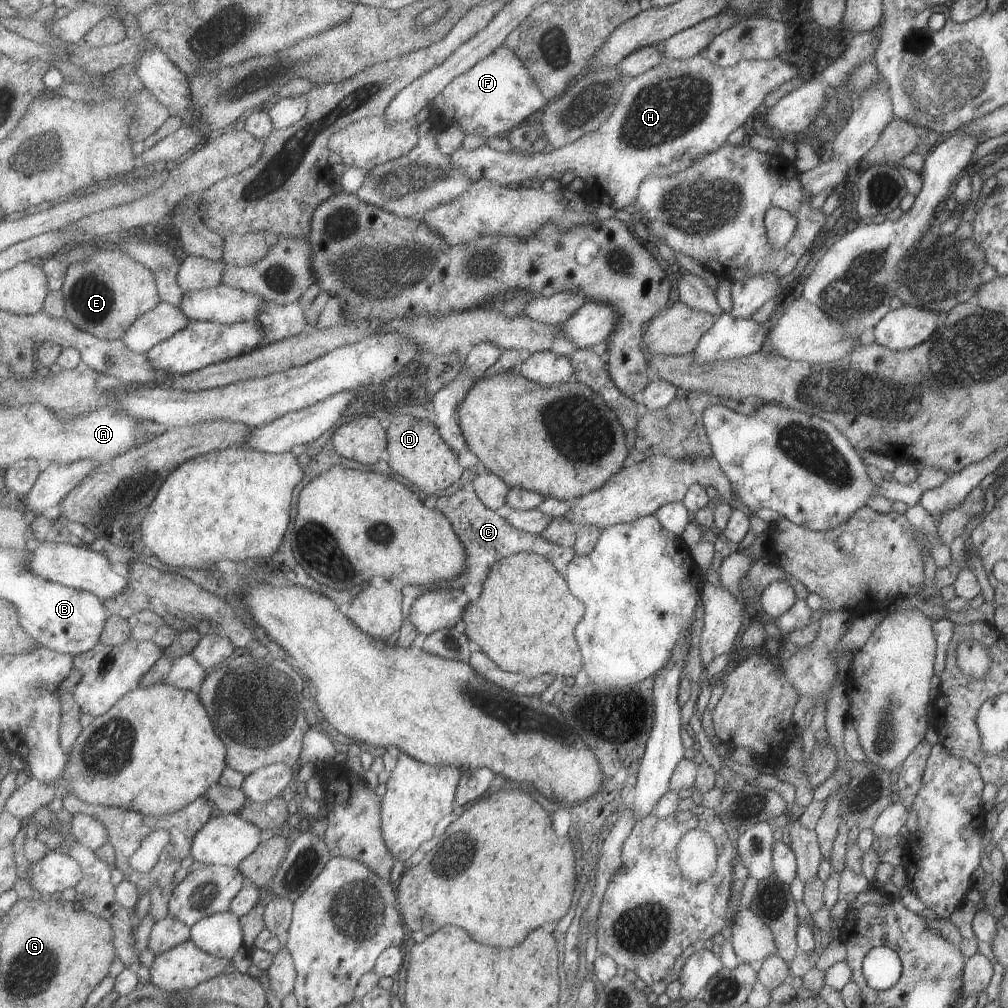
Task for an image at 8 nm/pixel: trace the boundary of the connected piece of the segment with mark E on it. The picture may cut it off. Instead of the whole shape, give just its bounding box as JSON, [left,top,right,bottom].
[61,248,163,340]

